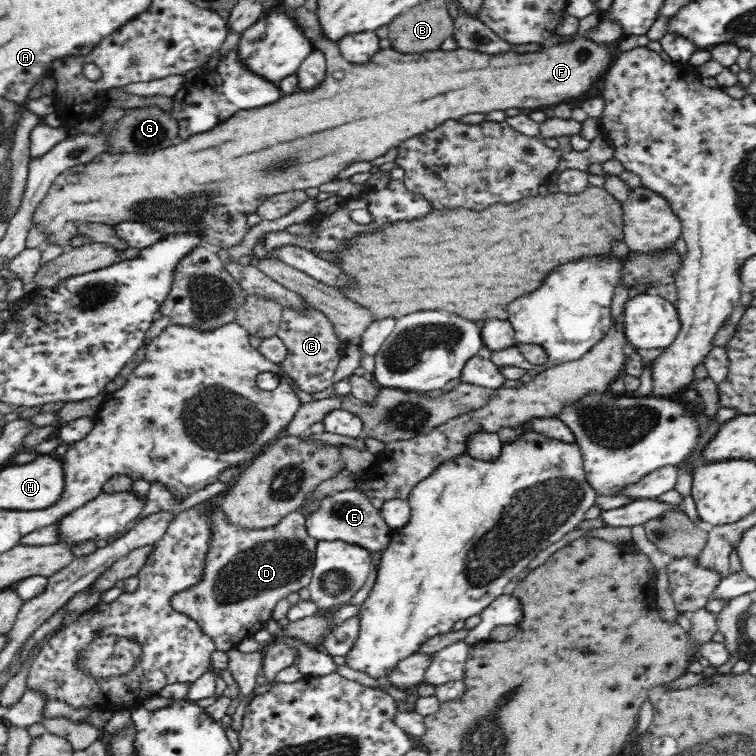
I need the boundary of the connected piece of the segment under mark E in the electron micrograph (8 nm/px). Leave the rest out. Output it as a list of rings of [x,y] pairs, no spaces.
[[[347,489],[325,496],[319,502],[319,505],[305,516],[304,526],[306,534],[317,541],[344,541],[361,546],[369,551],[386,549],[393,530],[384,522],[380,511],[370,503],[370,499],[364,491],[358,489]]]

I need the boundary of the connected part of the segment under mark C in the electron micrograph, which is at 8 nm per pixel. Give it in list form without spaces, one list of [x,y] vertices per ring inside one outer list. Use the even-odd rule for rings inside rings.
[[[284,306],[282,322],[277,336],[288,348],[288,357],[280,364],[280,369],[289,378],[294,388],[313,395],[333,387],[334,375],[348,344],[340,341],[332,323],[319,310],[299,314],[297,310]]]

